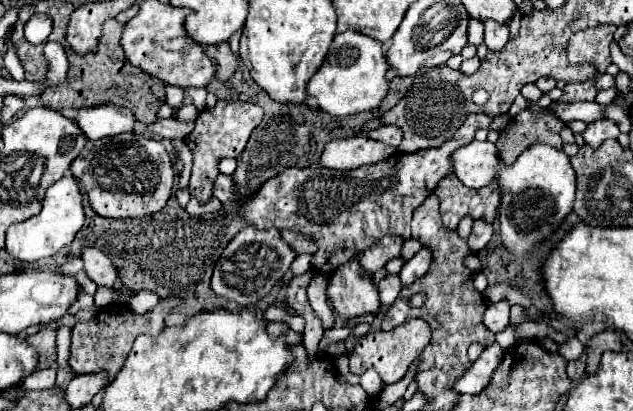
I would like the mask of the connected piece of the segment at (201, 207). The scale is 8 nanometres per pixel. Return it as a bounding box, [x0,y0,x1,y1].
[186,196,222,216]

